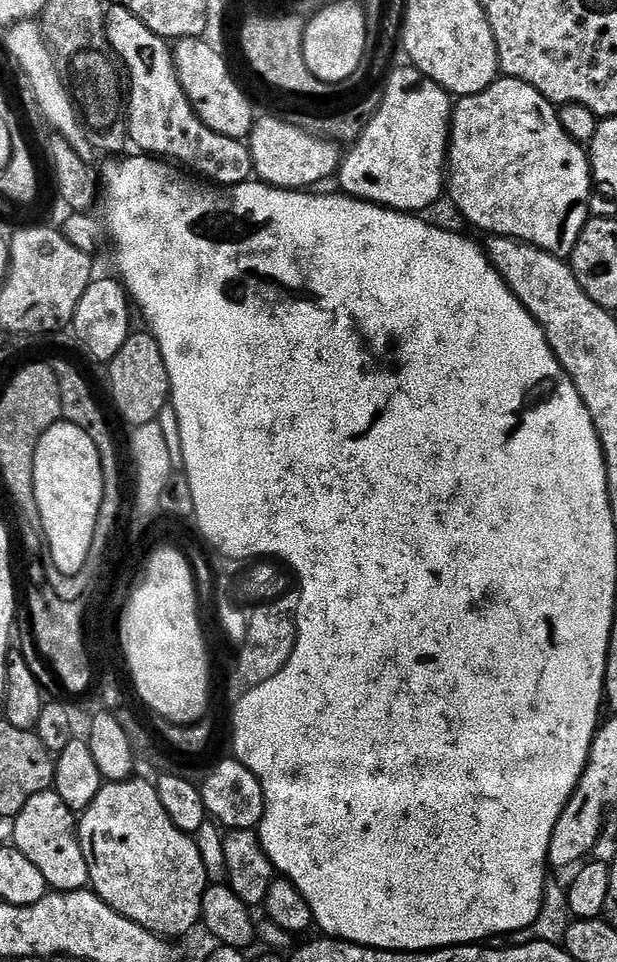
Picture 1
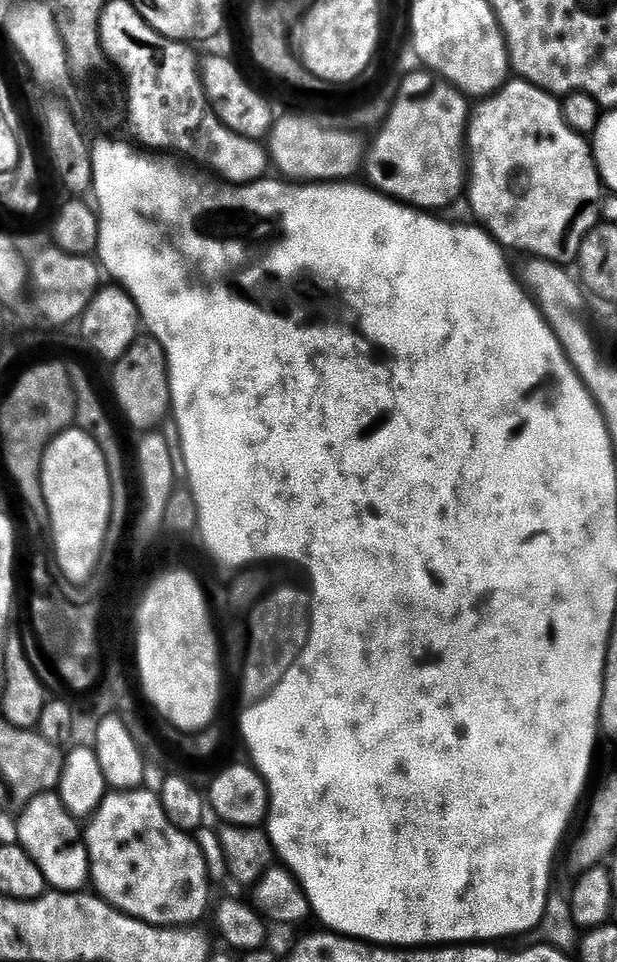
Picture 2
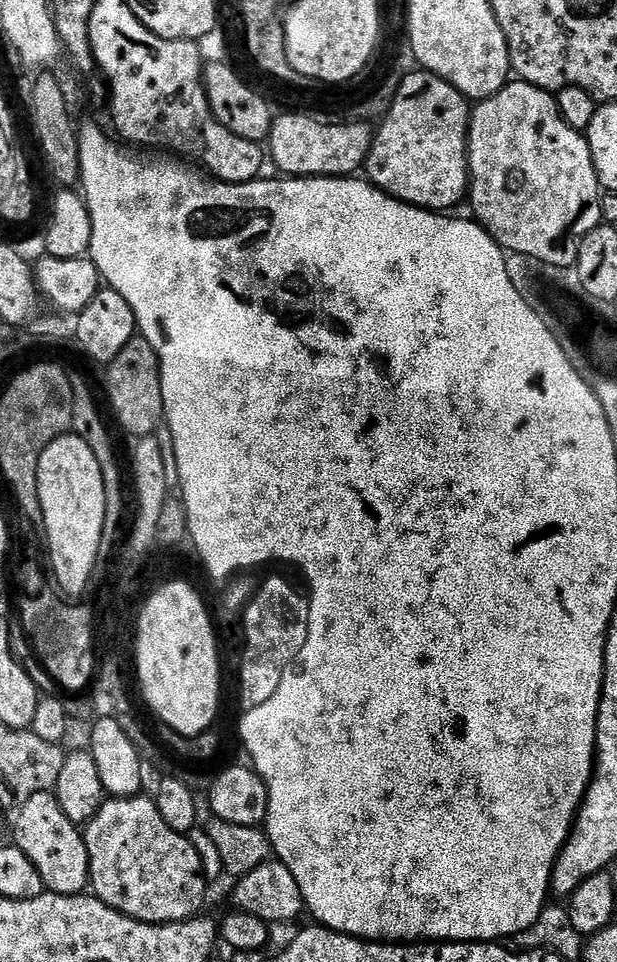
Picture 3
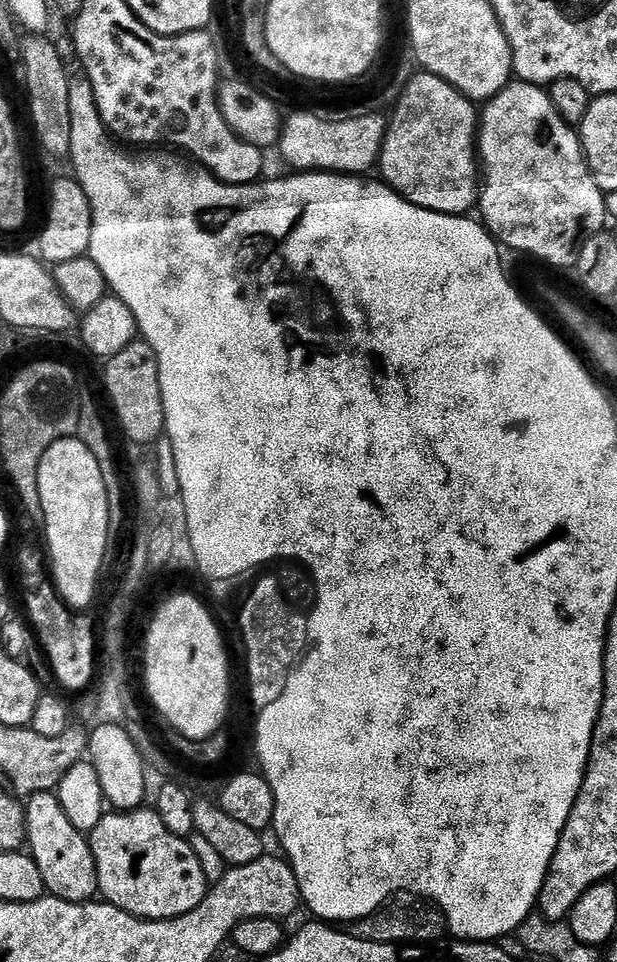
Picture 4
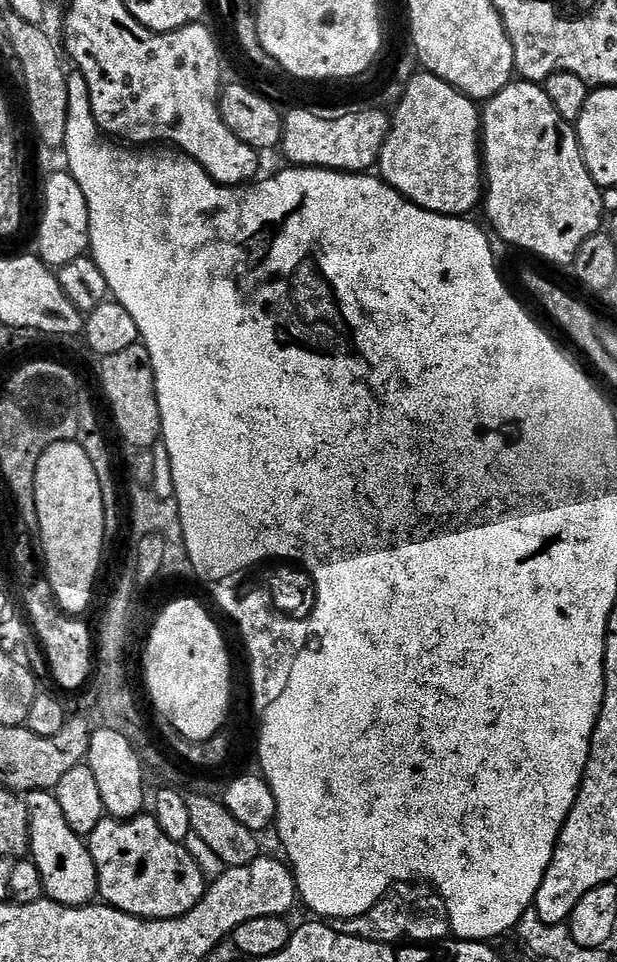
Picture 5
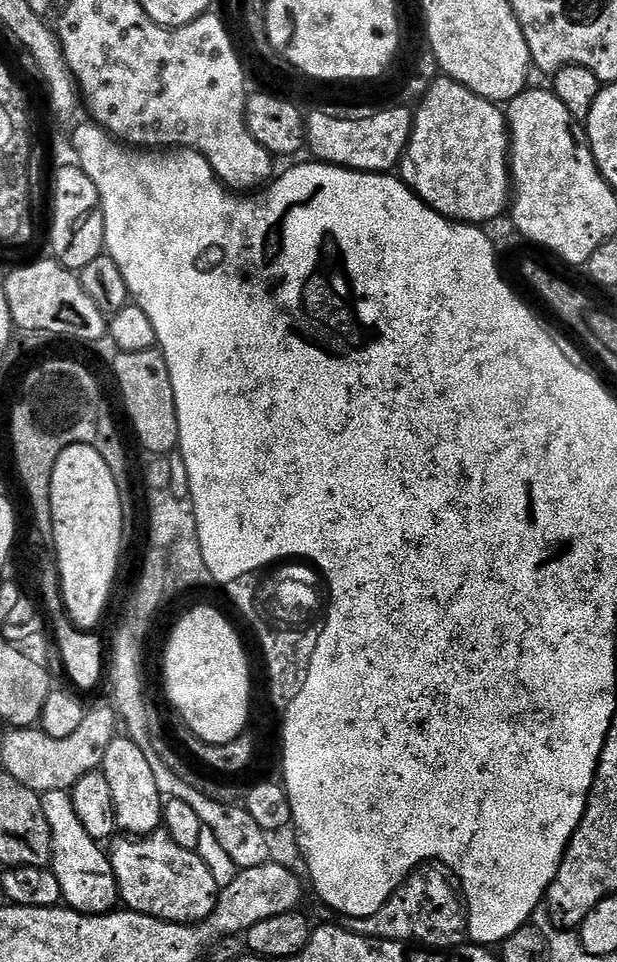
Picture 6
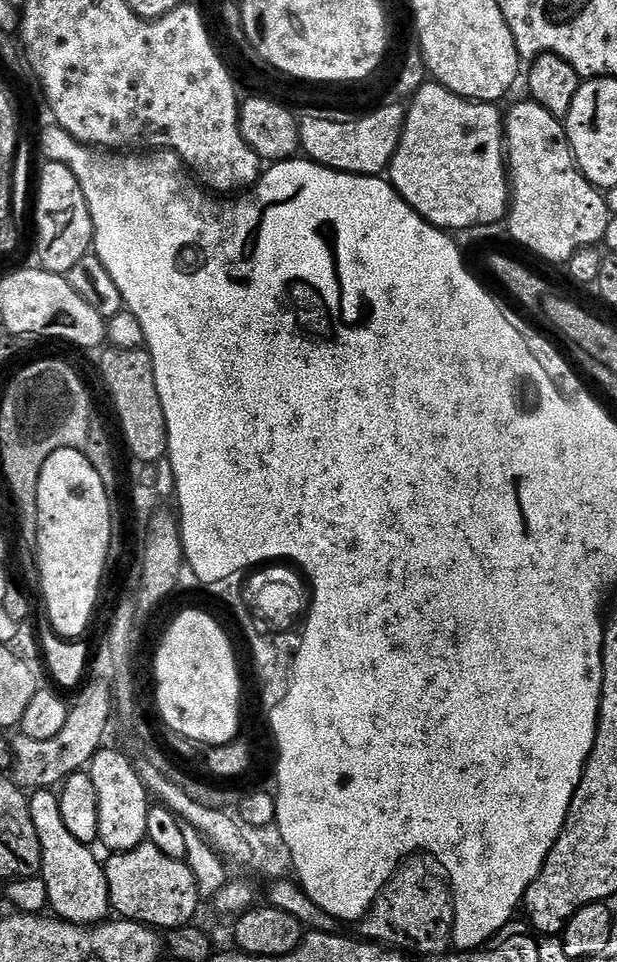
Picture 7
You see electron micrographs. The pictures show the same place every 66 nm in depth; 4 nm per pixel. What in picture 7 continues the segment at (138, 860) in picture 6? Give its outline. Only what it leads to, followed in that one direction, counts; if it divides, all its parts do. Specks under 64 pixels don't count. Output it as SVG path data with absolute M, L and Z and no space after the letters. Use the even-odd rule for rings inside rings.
M145 842L129 852L117 852L106 860L108 898L117 917L136 920L157 930L171 930L191 925L200 908L200 881L184 860L162 854L158 846Z

